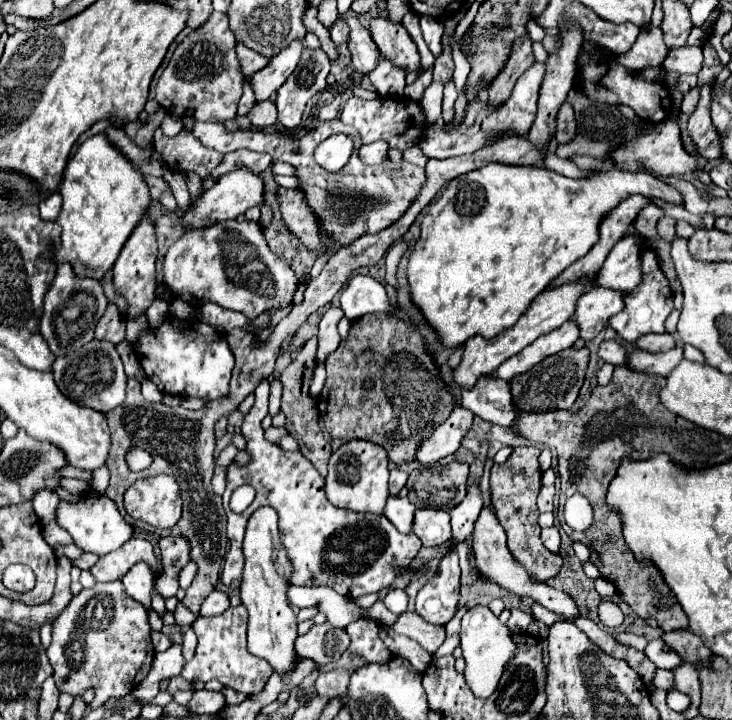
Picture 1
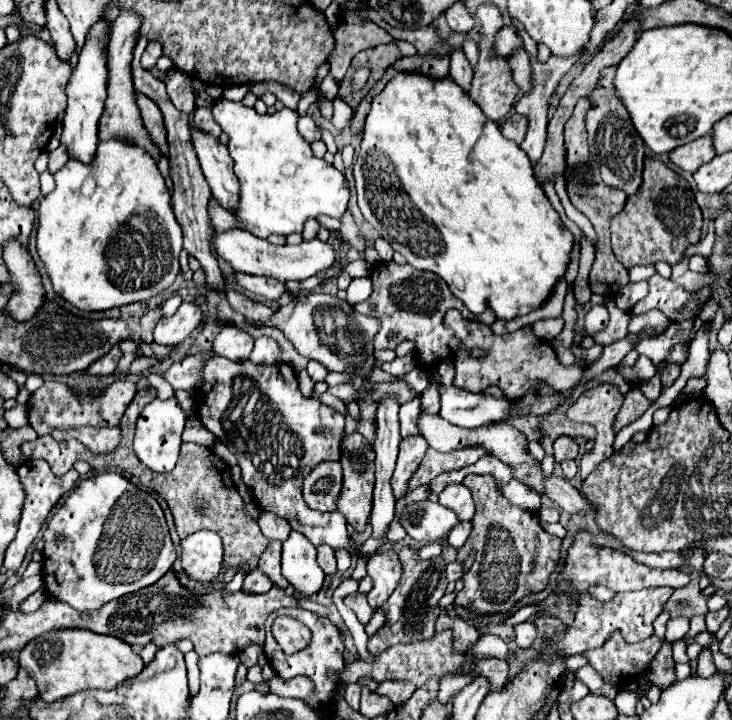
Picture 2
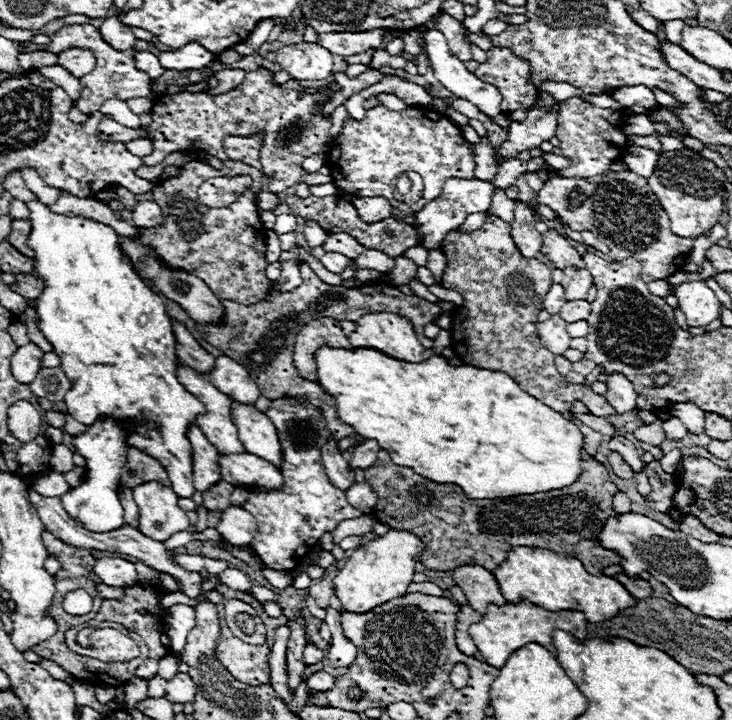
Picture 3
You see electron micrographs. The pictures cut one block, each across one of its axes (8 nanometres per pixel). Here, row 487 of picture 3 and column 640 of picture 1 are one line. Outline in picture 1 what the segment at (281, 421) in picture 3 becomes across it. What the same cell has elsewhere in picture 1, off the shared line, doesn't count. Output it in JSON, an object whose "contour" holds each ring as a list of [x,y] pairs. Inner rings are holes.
{"contour":[[[646,248],[642,252],[642,282],[636,290],[632,290],[630,294],[624,296],[624,310],[616,316],[610,318],[610,326],[618,332],[620,338],[624,338],[626,342],[634,342],[638,336],[648,334],[648,332],[656,332],[662,334],[664,332],[664,322],[668,318],[668,314],[674,308],[672,302],[672,290],[668,284],[668,278],[664,276],[660,264],[658,264],[658,256],[652,248]]]}

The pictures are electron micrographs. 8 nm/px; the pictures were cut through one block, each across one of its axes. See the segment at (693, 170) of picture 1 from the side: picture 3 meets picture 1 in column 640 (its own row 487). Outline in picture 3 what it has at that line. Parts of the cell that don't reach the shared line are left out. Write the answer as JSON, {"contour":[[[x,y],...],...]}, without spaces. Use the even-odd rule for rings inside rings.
{"contour":[[[146,482],[132,490],[134,502],[140,508],[140,532],[156,542],[168,540],[172,534],[188,530],[190,520],[178,508],[178,496],[172,488],[160,482]]]}

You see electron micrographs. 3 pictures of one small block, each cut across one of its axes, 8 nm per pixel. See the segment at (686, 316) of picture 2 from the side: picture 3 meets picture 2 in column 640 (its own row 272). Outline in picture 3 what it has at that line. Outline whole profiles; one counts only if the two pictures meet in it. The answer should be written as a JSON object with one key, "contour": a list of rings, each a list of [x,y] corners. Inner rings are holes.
{"contour":[[[306,262],[298,264],[302,274],[302,284],[294,288],[292,292],[278,292],[272,290],[272,300],[262,300],[252,306],[242,306],[236,302],[222,300],[226,308],[226,322],[220,328],[214,326],[198,326],[202,332],[202,338],[222,350],[226,356],[232,356],[234,360],[240,360],[244,368],[252,374],[252,380],[258,384],[262,396],[274,400],[280,396],[306,396],[312,404],[318,408],[324,408],[324,416],[328,420],[328,428],[332,428],[334,436],[352,436],[354,428],[344,424],[336,414],[336,400],[330,396],[324,388],[320,388],[314,382],[308,382],[296,374],[296,366],[292,362],[294,352],[294,336],[316,318],[334,318],[338,322],[350,320],[356,322],[368,312],[392,312],[398,316],[408,318],[414,324],[414,332],[422,345],[429,349],[430,339],[422,339],[424,326],[432,322],[436,314],[440,314],[440,308],[436,304],[428,302],[416,295],[405,295],[386,284],[368,284],[356,290],[348,290],[342,286],[330,286],[322,282]]]}

